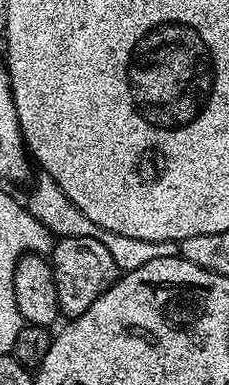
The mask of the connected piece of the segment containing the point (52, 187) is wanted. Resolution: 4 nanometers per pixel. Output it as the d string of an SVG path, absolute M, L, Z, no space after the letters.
M37 172L37 175L29 199L26 199L26 206L31 215L55 238L64 237L94 237L101 241L102 245L109 249L110 255L114 257L114 263L118 265L121 272L133 271L141 268L149 261L161 260L162 257L179 255L179 242L154 242L144 241L142 238L123 236L120 233L110 233L98 225L95 225L70 199L58 189L58 183L49 174Z

